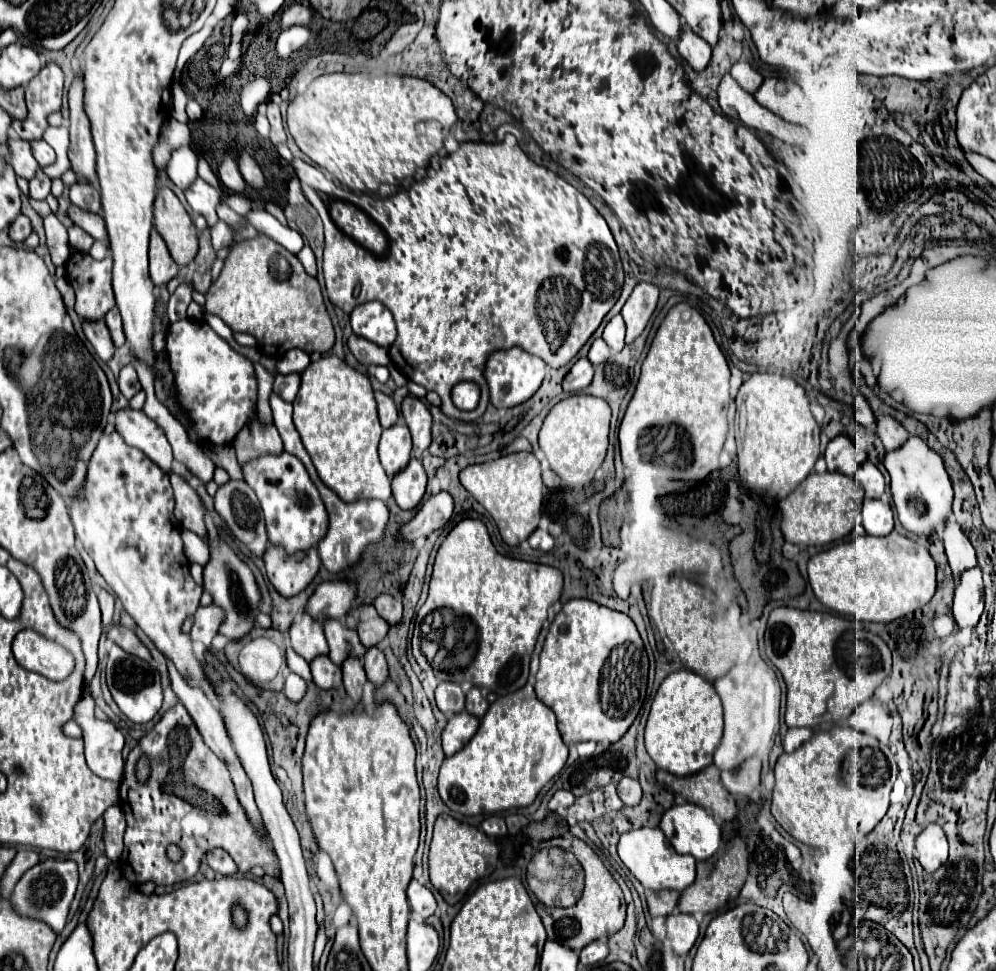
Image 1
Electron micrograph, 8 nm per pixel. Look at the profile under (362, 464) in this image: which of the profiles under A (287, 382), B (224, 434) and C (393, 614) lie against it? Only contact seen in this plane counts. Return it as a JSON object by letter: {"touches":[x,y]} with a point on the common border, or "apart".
{"A":{"touches":[298,389]},"B":"apart","C":"apart"}

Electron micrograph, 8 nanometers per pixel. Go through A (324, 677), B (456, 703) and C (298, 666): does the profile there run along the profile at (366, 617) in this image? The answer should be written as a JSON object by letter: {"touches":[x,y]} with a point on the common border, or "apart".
{"A":"apart","B":"apart","C":"apart"}

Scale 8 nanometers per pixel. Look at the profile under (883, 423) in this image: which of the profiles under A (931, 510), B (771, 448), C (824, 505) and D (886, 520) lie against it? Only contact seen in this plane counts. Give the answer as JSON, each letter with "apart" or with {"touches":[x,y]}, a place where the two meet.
{"A":{"touches":[898,445]},"B":"apart","C":"apart","D":"apart"}

